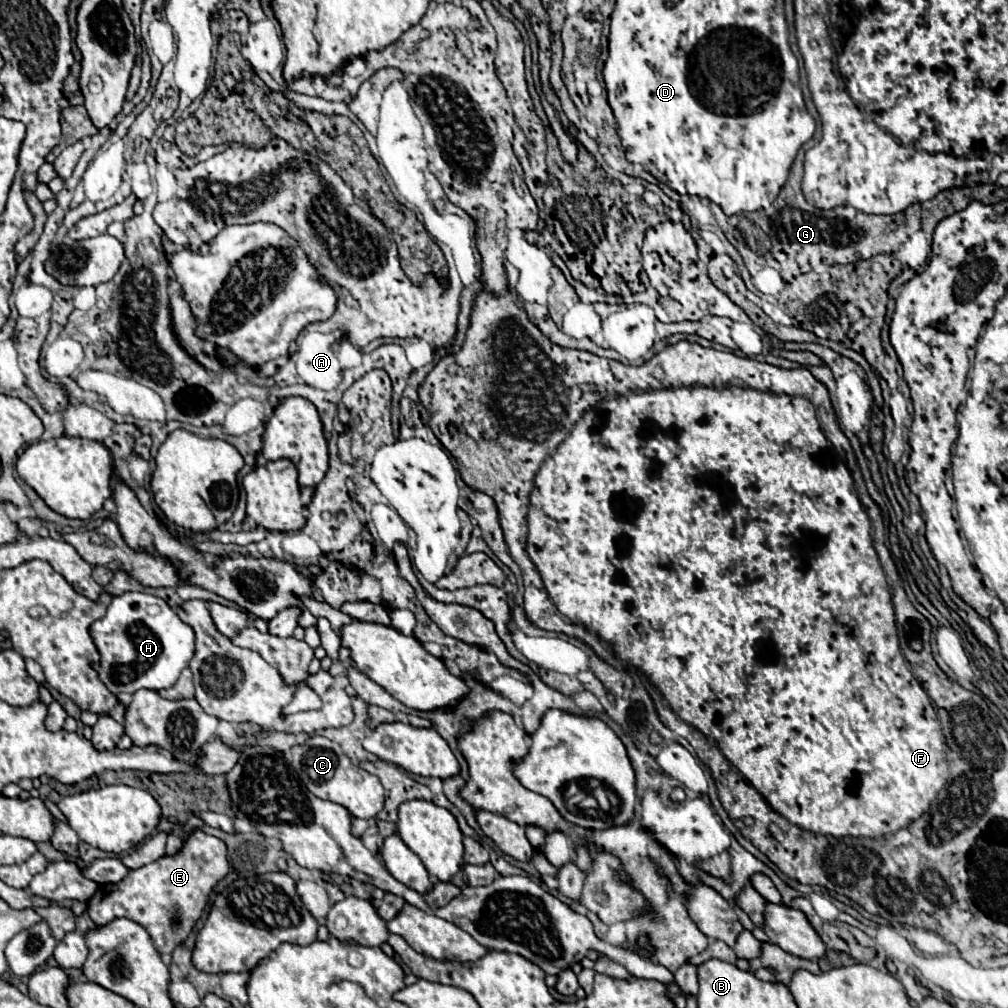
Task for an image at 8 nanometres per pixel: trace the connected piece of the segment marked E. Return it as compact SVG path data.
M196 831L176 855L164 855L154 863L130 871L120 883L100 885L98 893L88 901L88 913L96 925L106 925L118 917L132 919L140 923L152 937L160 955L172 953L186 935L192 931L194 923L202 915L212 887L226 877L228 853L226 843L204 831Z

